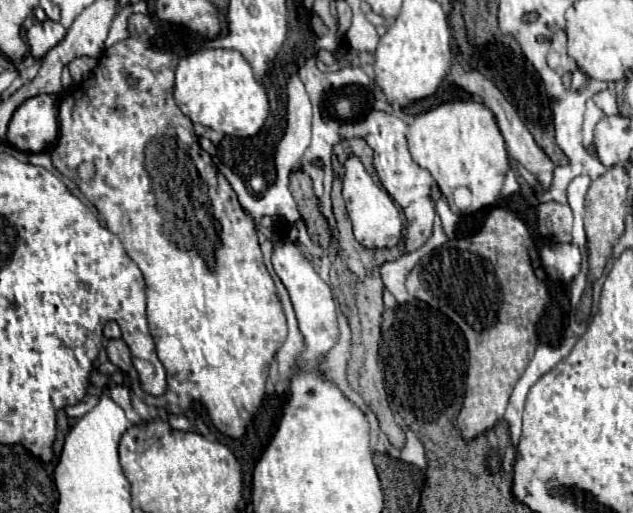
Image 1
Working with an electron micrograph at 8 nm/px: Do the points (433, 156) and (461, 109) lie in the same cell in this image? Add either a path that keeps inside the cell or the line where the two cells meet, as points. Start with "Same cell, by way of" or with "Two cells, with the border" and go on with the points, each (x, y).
Same cell, by way of (442, 136)

